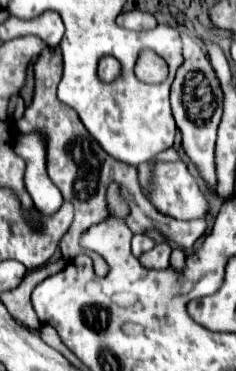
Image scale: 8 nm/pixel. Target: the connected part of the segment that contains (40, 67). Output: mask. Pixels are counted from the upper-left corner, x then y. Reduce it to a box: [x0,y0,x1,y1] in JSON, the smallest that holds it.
[16,48,206,260]

